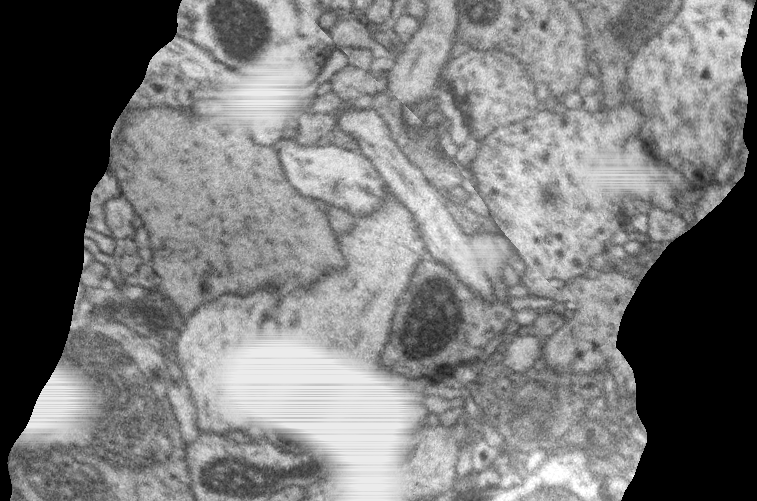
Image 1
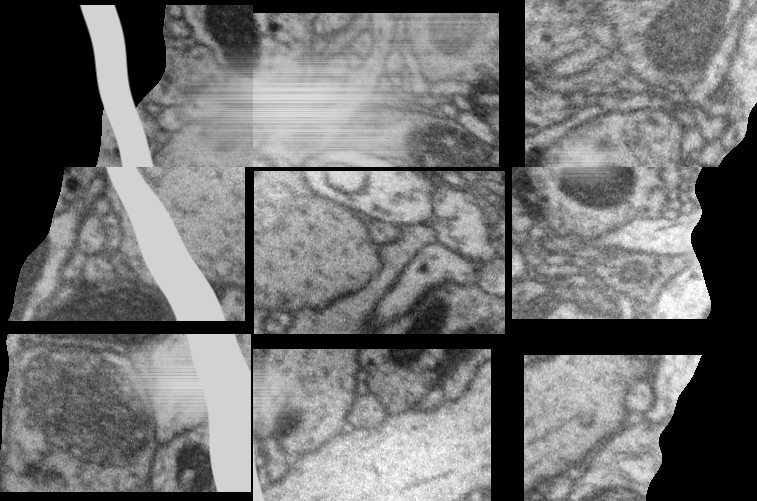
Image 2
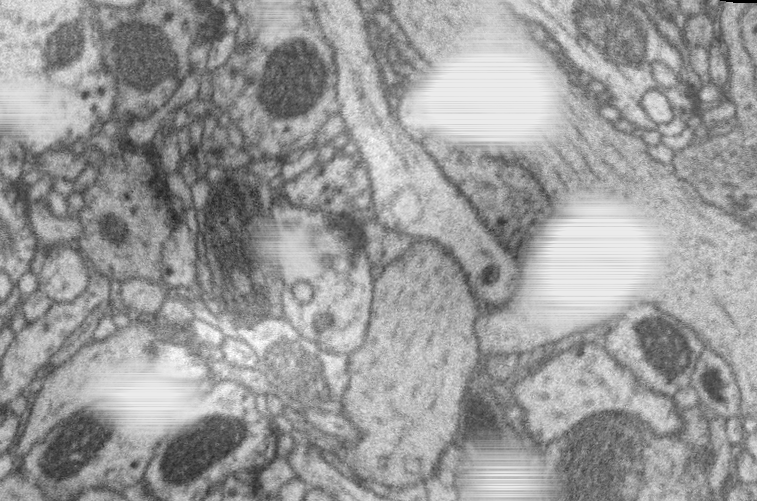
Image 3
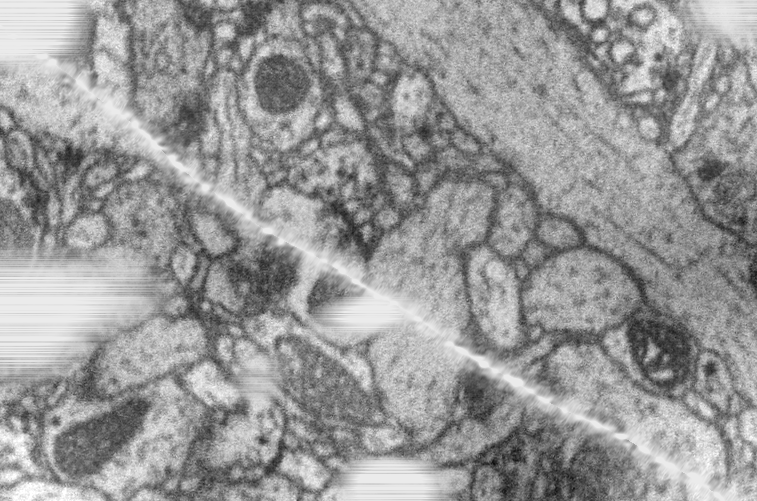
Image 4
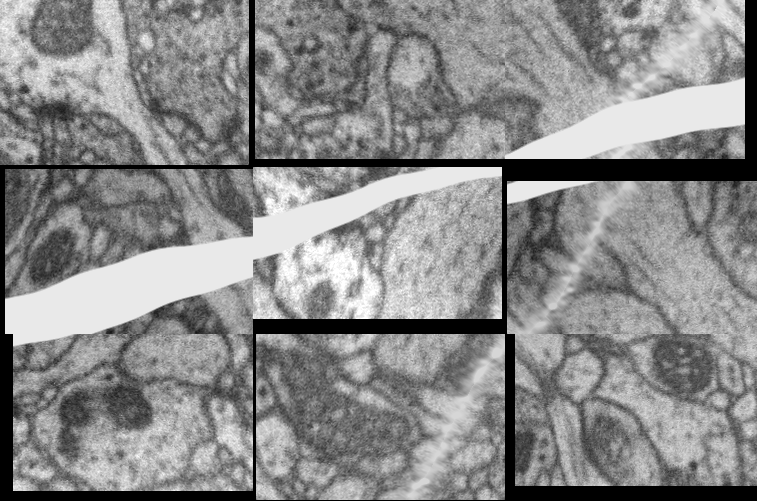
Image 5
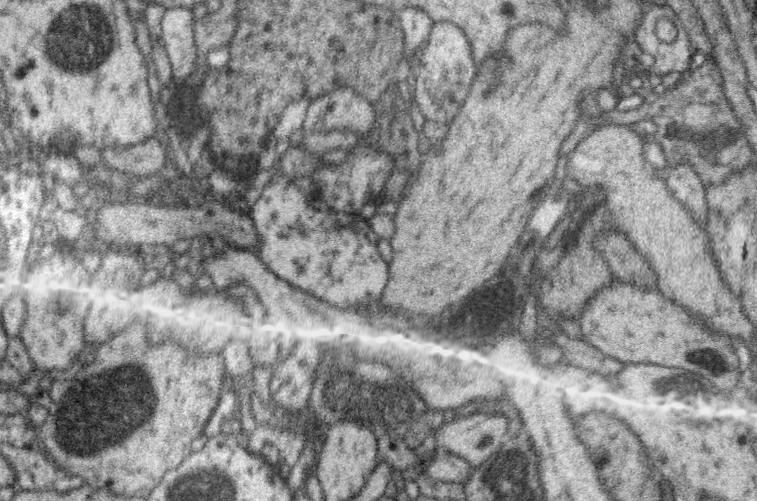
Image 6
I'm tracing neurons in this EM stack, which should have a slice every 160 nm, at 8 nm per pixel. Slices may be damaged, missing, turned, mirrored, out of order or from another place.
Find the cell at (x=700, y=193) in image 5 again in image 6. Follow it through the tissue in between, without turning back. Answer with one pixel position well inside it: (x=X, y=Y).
(x=682, y=181)

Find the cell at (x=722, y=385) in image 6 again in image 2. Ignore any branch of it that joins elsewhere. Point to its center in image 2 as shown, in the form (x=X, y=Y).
(x=307, y=386)

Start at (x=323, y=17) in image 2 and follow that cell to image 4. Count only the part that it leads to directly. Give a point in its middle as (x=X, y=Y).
(x=210, y=383)

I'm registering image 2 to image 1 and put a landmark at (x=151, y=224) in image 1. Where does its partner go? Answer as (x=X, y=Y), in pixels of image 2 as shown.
(x=114, y=218)

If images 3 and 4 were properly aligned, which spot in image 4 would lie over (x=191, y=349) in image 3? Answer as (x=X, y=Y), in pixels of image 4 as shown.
(x=192, y=354)

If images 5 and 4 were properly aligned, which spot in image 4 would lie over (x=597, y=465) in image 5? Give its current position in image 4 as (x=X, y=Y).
(x=599, y=497)

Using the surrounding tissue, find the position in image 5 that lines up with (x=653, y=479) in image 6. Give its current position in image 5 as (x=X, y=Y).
(x=646, y=461)

